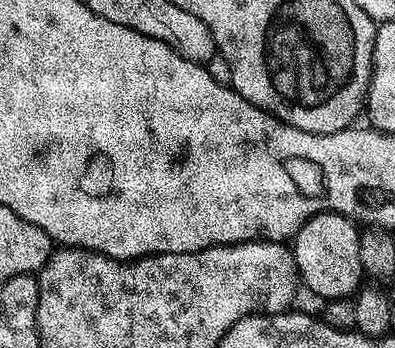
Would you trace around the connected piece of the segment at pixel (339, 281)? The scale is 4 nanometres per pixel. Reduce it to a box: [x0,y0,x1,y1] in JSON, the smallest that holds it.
[292,210,364,301]

